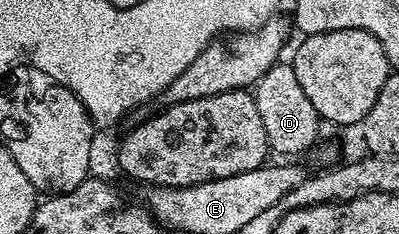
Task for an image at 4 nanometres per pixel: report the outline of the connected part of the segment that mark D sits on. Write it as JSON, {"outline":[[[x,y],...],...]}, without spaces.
{"outline":[[[291,64],[271,65],[254,86],[254,96],[258,103],[258,115],[262,115],[262,127],[266,127],[268,148],[276,153],[304,153],[318,141],[320,117],[314,111],[314,103],[302,91],[298,75],[294,75]]]}

